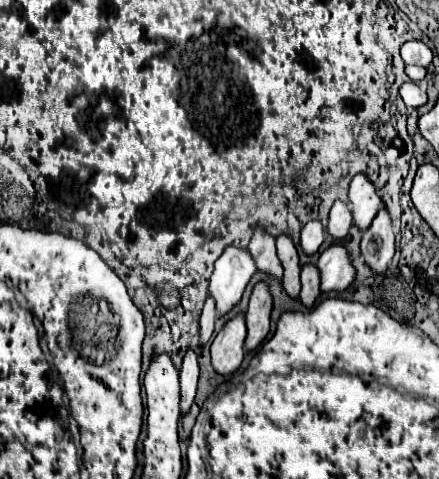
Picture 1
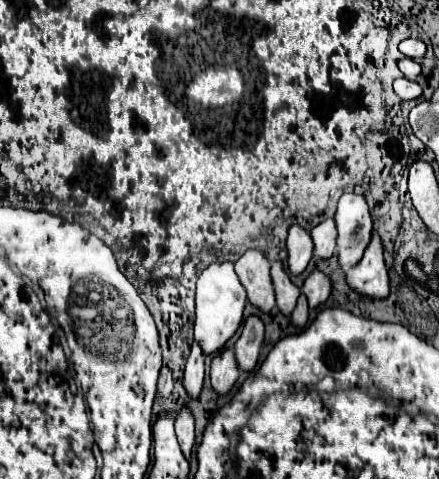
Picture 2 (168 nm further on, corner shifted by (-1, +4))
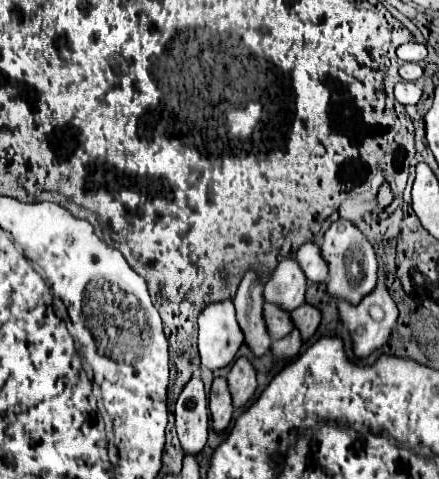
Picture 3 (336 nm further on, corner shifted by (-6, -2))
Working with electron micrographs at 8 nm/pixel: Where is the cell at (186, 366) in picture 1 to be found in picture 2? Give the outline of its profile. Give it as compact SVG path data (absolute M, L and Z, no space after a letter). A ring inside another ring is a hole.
M189 406L179 410L177 420L175 420L175 434L177 434L183 456L187 460L191 460L191 450L193 450L193 444L195 444L195 430L193 430L193 416L191 416Z

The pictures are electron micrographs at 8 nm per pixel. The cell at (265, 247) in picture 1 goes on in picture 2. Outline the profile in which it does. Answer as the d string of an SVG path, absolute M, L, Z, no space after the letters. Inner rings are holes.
M249 250L235 262L235 272L247 292L247 300L263 314L275 308L273 286L269 278L269 262L261 250Z

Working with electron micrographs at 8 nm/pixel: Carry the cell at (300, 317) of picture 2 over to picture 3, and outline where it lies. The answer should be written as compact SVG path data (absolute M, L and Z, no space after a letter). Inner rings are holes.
M294 330L294 332L290 332L288 336L284 336L282 340L274 340L274 342L272 342L272 352L274 352L274 356L292 358L292 356L296 356L296 354L300 352L302 344L304 344L304 340L302 340L300 332Z

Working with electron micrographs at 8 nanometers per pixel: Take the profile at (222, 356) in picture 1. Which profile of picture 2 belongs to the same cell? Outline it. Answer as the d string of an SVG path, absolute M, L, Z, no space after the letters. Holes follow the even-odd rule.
M223 350L221 356L215 356L211 362L211 386L219 396L223 396L231 392L237 378L239 378L239 368L233 358L233 352Z

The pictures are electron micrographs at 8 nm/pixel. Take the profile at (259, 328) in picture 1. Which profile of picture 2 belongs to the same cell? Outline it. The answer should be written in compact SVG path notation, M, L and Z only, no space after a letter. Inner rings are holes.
M251 316L247 318L243 332L233 346L233 354L235 354L239 370L251 372L255 368L261 342L263 342L263 322L259 316Z

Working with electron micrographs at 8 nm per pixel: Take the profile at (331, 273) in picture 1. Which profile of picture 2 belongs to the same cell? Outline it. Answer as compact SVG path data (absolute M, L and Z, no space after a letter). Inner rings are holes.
M315 270L315 272L311 272L311 276L305 280L301 292L307 296L309 308L313 310L313 308L317 308L321 302L325 302L325 300L329 298L331 282L329 282L329 278L327 278L323 272Z

